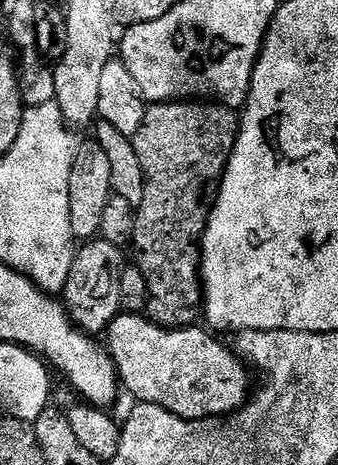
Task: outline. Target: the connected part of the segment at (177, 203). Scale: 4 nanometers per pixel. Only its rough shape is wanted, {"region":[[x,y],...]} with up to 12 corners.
{"region":[[150,104],[132,245],[145,315],[203,315],[202,239],[240,120]]}

